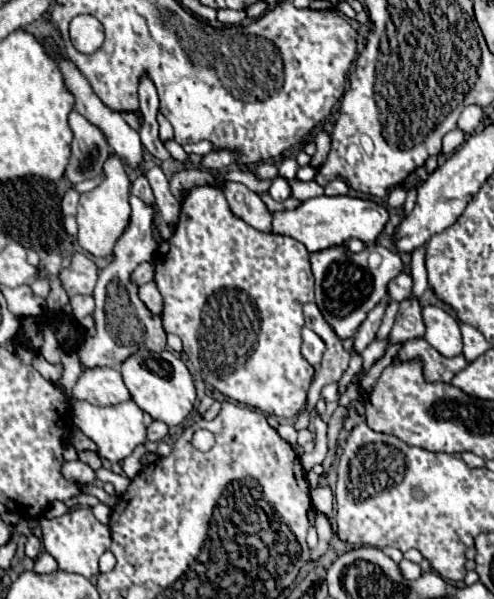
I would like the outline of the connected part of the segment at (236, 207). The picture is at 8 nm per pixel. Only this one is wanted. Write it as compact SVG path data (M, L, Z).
M225 181L223 191L231 211L237 217L241 217L247 225L259 231L265 231L265 233L271 231L271 213L267 211L267 207L261 207L265 203L257 193L247 189L243 183L233 183L233 181Z

